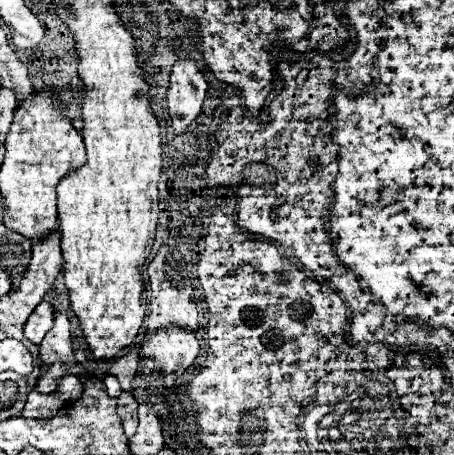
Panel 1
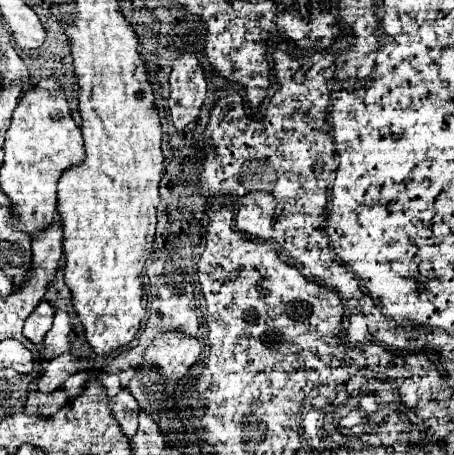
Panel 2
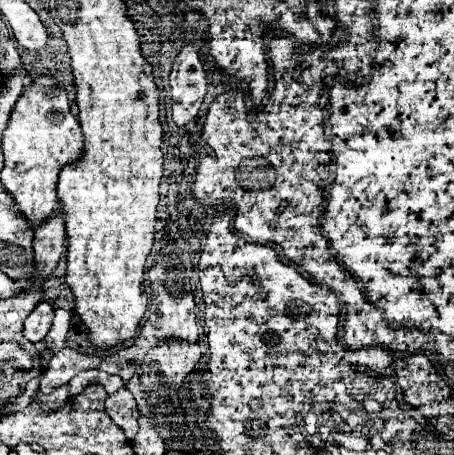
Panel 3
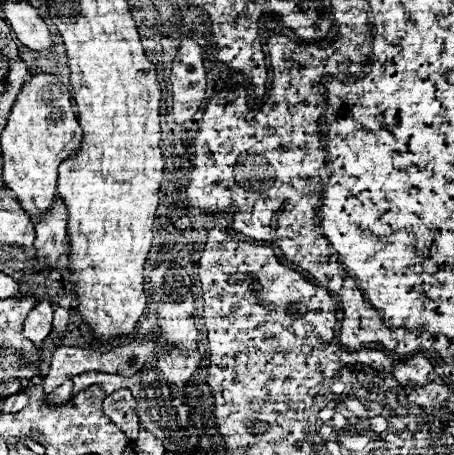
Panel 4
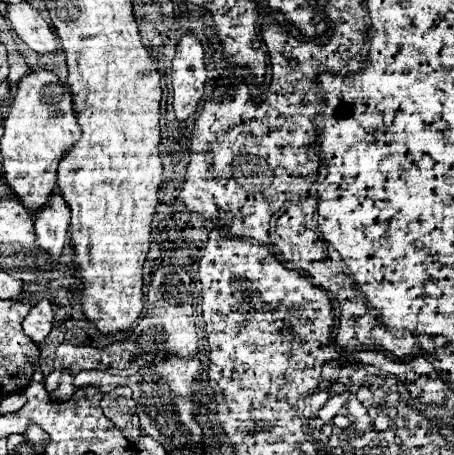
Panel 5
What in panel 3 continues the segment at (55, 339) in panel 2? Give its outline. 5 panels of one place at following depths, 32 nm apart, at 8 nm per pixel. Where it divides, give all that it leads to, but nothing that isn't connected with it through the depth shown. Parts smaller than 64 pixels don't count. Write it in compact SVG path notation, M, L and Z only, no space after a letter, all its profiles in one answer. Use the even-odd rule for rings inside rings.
M56 310L56 316L54 316L54 324L46 336L46 348L50 354L56 354L60 350L66 348L66 334L70 330L70 314L66 310Z

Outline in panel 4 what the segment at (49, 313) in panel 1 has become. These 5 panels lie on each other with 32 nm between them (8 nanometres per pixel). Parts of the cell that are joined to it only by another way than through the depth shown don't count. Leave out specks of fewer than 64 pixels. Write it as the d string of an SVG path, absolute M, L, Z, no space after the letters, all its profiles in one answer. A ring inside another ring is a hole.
M40 300L32 312L28 314L28 318L24 320L24 336L28 340L32 340L34 344L42 342L48 332L52 330L52 306L48 300Z

